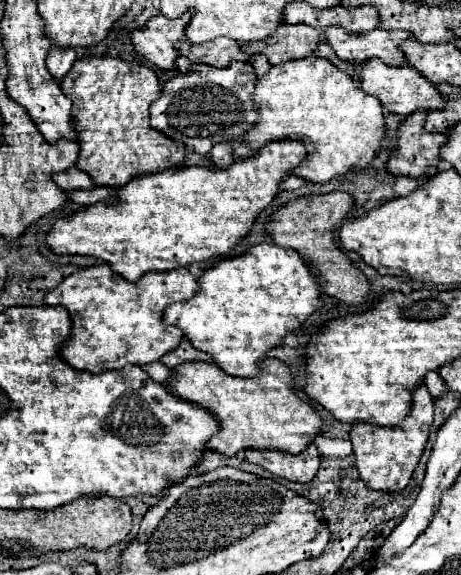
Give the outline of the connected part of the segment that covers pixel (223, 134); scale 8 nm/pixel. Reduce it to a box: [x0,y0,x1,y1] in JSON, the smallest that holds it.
[150,61,258,155]

